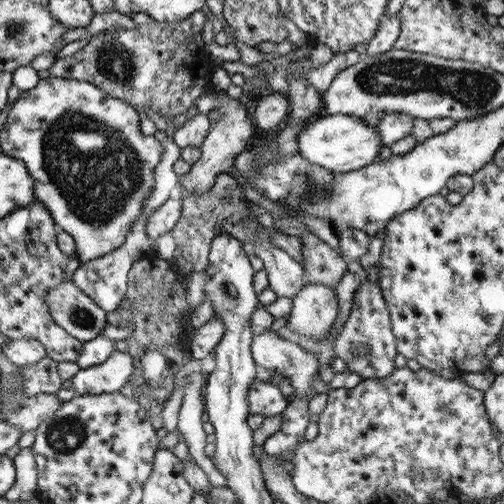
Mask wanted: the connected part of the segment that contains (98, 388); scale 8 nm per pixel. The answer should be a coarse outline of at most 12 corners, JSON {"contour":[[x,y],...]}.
{"contour":[[115,349],[70,379],[79,395],[118,392],[132,370]]}

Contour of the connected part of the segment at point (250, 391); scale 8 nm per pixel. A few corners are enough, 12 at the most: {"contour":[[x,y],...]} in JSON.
{"contour":[[269,382],[247,387],[248,414],[275,416],[288,402]]}

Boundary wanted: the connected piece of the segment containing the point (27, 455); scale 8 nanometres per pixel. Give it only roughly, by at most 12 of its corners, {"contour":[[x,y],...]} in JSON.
{"contour":[[31,448],[12,458],[14,483],[6,503],[36,494],[36,462]]}

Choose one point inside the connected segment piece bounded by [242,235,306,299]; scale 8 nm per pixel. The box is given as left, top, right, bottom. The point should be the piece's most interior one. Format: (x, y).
(284, 277)

